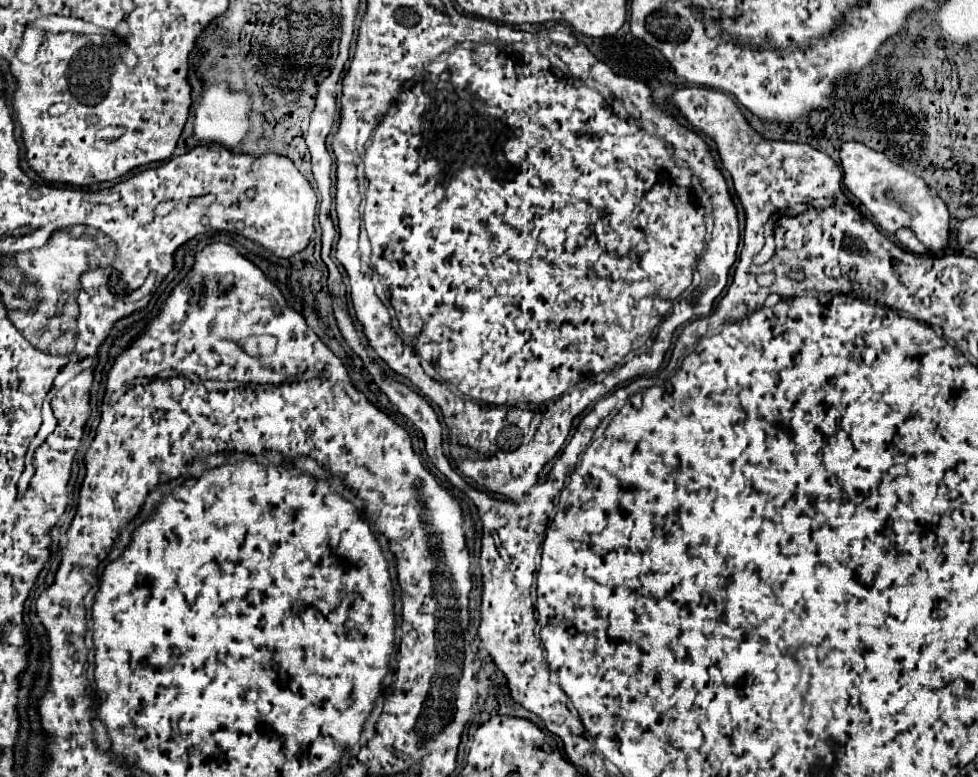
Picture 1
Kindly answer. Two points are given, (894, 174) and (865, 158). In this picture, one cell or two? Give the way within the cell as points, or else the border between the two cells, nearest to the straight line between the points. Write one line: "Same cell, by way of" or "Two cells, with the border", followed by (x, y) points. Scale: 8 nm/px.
Same cell, by way of (884, 170)

